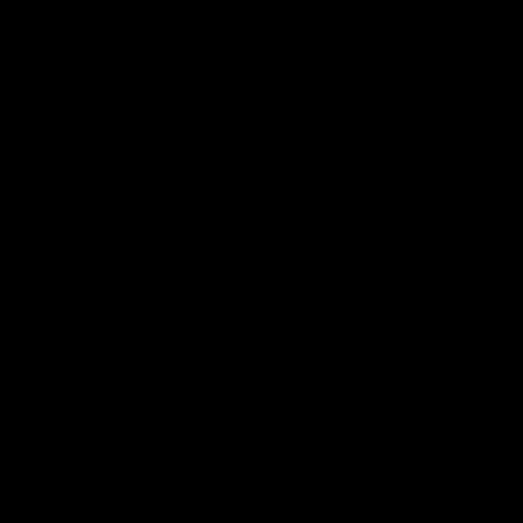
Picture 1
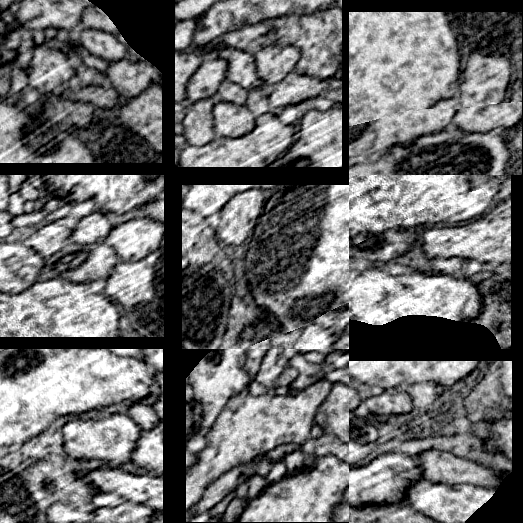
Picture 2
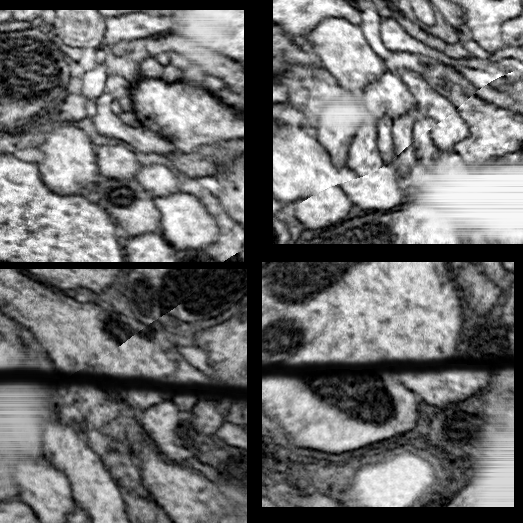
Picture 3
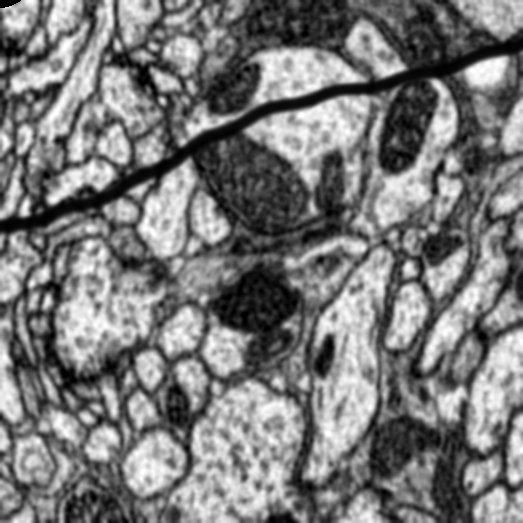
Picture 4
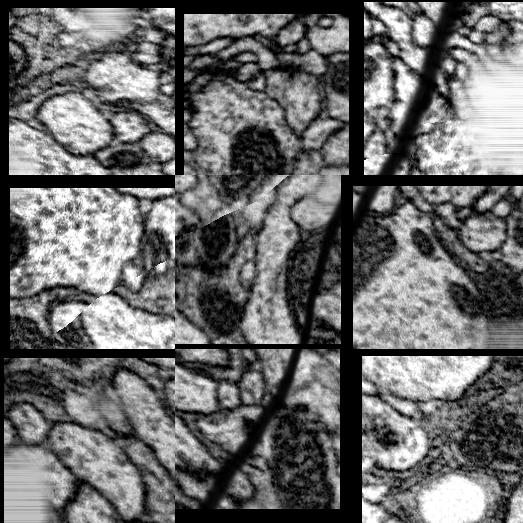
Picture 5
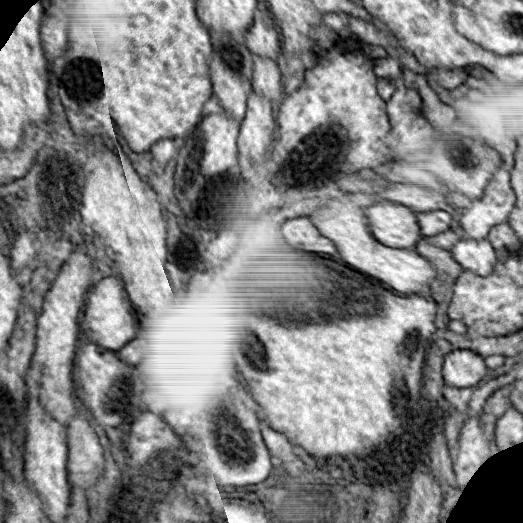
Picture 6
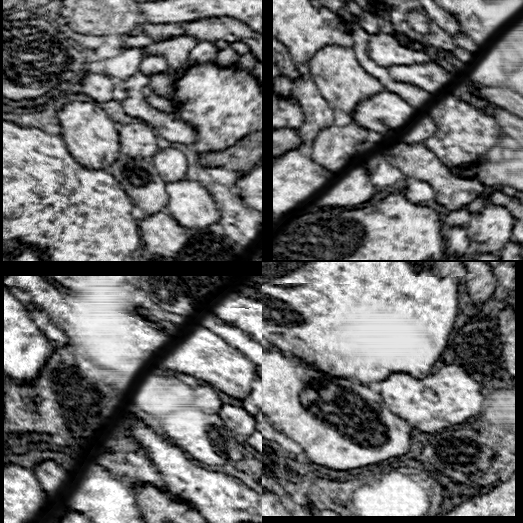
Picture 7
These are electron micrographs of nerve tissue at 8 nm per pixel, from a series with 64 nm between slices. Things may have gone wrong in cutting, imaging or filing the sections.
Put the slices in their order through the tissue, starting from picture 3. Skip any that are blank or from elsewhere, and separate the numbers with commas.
3, 7, 2, 4, 6, 5

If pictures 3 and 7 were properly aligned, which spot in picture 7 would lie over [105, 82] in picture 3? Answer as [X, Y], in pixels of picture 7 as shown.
[138, 67]

